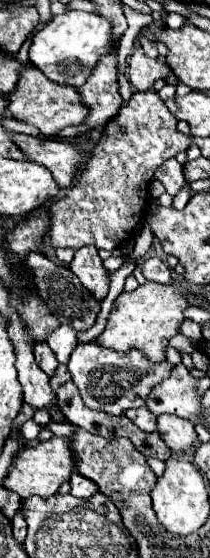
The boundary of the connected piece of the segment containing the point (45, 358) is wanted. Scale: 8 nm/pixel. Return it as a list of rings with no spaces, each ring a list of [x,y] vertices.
[[[37,343],[37,345],[33,347],[33,355],[35,355],[35,361],[39,363],[39,367],[41,367],[49,377],[53,377],[59,363],[57,363],[53,351],[49,349],[49,345],[47,345],[47,343]]]

